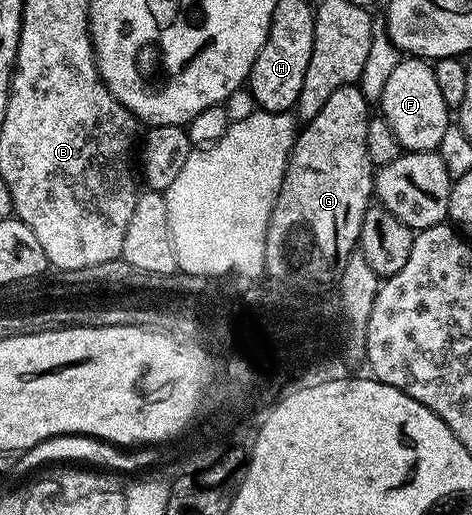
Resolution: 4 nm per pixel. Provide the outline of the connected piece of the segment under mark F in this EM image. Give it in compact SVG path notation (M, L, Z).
M422 58L399 59L396 70L384 82L380 114L392 126L399 145L408 152L433 152L441 146L444 132L452 125L452 112L447 108L433 67Z

